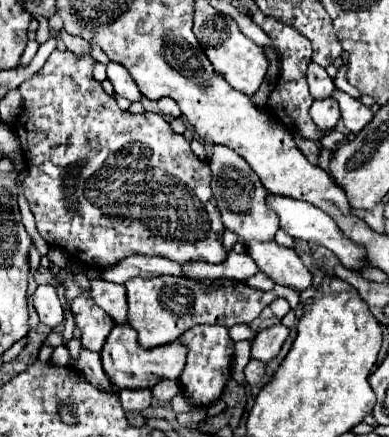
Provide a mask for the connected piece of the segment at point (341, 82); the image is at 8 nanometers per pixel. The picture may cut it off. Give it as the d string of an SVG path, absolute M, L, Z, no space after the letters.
M348 63L343 64L339 69L337 76L334 80L335 87L346 92L347 94L351 95L355 99L360 100L361 94L360 92L353 86L351 86L347 81L347 71L349 65Z

